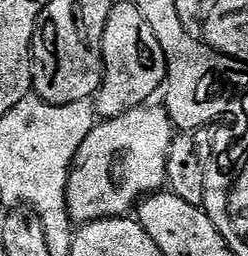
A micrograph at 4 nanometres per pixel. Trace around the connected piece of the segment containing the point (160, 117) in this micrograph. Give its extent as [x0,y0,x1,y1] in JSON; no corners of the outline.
[66,104,175,223]

